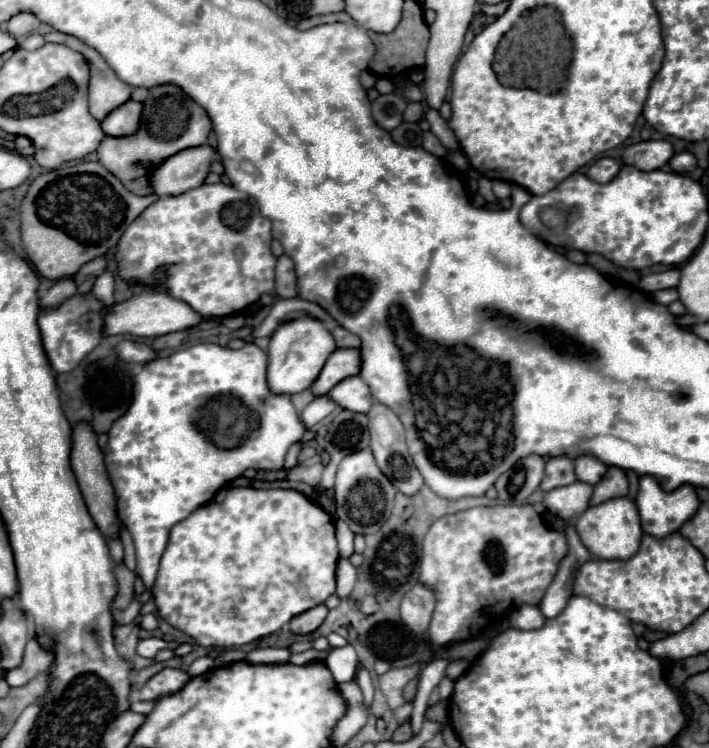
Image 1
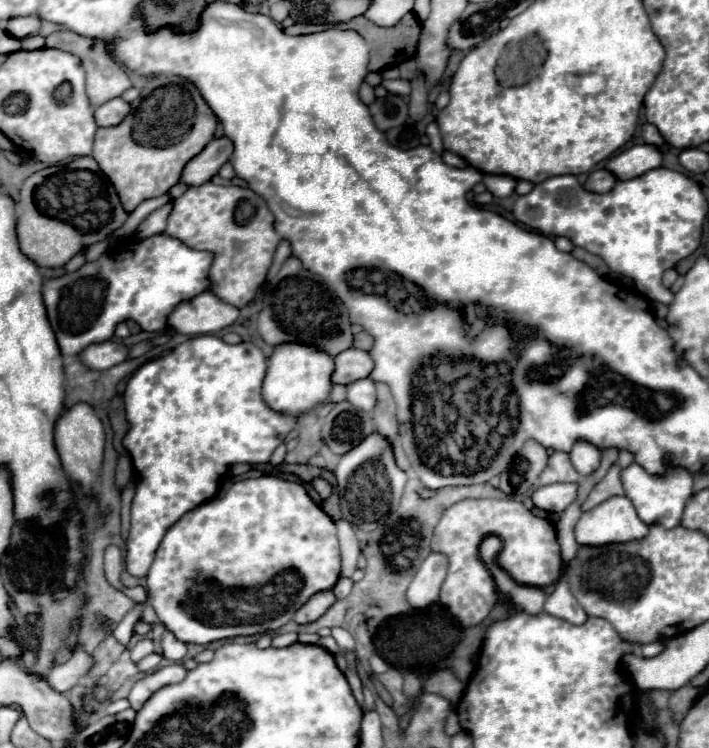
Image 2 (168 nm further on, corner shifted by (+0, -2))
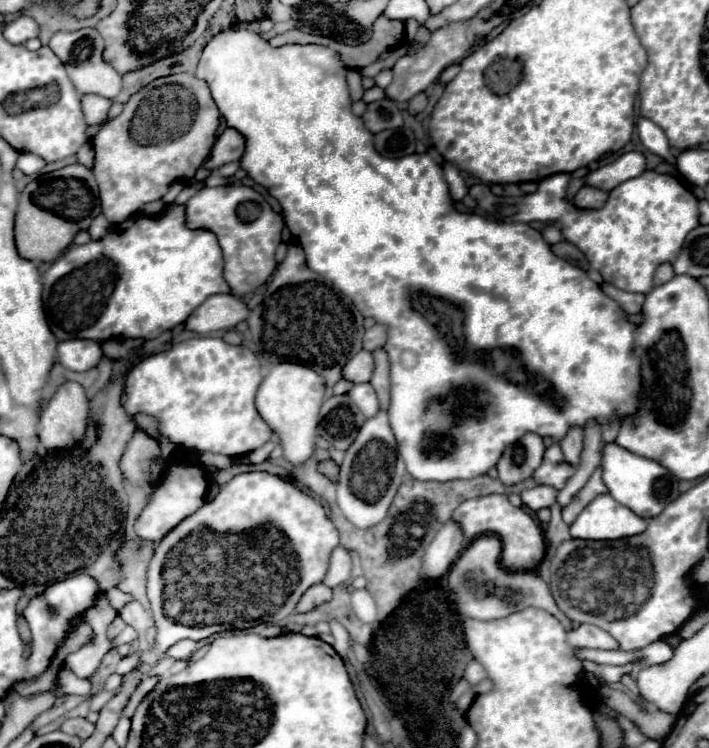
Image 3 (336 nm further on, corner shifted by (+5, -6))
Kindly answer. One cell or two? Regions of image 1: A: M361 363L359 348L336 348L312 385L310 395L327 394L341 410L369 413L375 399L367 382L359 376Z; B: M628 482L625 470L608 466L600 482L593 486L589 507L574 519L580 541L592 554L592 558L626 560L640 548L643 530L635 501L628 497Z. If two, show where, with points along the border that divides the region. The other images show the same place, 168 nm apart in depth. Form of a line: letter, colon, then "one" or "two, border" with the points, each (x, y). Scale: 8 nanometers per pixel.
A: two, border (358, 375), (343, 378), (326, 393)
B: two, border (627, 496), (615, 496), (589, 506)

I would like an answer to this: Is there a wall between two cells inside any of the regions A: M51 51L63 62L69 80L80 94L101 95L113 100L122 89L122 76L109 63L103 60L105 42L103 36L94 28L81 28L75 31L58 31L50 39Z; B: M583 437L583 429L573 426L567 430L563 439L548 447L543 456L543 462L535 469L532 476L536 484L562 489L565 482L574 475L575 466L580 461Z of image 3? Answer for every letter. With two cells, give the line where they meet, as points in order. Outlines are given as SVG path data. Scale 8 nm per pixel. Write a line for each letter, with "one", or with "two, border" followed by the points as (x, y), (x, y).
A: one
B: two, border (558, 442), (563, 457), (574, 466)

